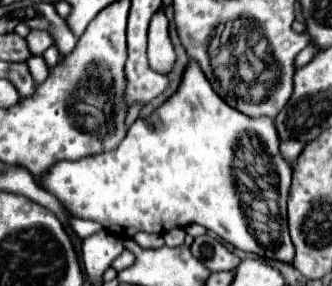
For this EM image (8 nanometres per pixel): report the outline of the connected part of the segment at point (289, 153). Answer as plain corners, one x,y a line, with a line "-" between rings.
290,139
290,141
281,142
280,151
283,157
287,161
292,162
298,158
304,146
305,143
302,143
302,141
296,141
296,139

